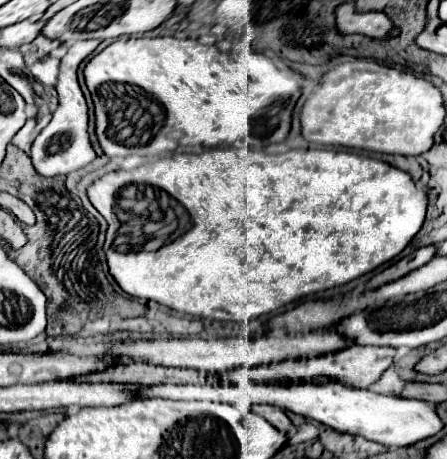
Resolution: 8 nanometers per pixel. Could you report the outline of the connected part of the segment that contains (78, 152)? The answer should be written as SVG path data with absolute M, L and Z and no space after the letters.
M99 39L77 41L69 47L67 55L61 59L59 81L57 81L59 107L53 113L51 123L37 135L37 139L33 141L33 147L31 147L33 167L37 169L37 173L41 173L45 177L67 175L71 171L77 171L77 169L89 165L95 159L95 151L93 151L93 145L89 141L89 131L87 131L89 129L89 107L87 107L87 99L81 91L79 79L77 79L77 69L81 65L81 61L95 51L95 47L99 43L101 43Z

